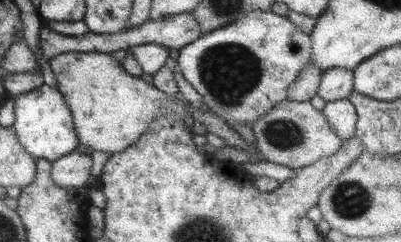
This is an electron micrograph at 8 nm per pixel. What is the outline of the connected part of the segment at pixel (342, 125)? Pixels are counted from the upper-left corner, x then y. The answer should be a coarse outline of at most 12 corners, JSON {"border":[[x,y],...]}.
{"border":[[344,99],[326,102],[328,125],[342,141],[353,138],[355,106]]}

